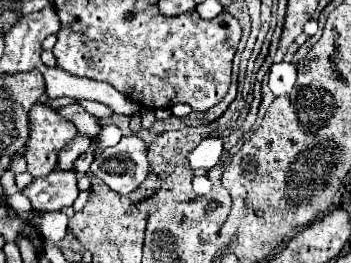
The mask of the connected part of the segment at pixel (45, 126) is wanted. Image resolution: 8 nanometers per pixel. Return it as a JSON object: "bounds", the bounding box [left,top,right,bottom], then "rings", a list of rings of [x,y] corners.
{"bounds":[24,112,78,178],"rings":[[[30,112],[28,120],[30,140],[26,144],[24,158],[28,162],[28,172],[34,178],[42,178],[56,168],[58,152],[76,138],[78,130],[64,118],[34,118],[34,112]]]}

